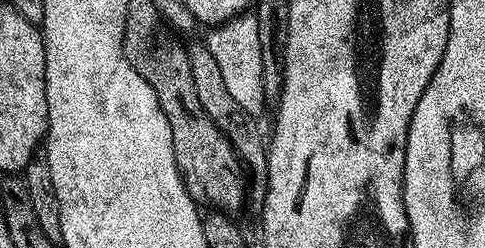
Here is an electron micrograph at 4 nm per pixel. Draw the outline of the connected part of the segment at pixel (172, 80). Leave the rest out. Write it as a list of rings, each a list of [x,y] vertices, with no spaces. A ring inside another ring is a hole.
[[[182,44],[161,46],[141,65],[141,72],[143,78],[153,87],[169,119],[173,151],[187,194],[200,206],[232,215],[238,214],[243,201],[245,205],[249,197],[245,166],[236,155],[229,139],[225,139],[225,135],[209,119],[209,115],[205,115],[201,99],[197,99],[186,48]]]

